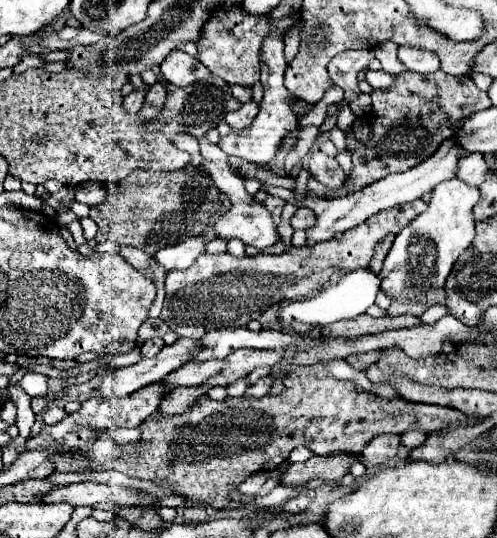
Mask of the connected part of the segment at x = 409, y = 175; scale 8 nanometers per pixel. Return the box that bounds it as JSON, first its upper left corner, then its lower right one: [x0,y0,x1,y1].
[265,136,470,246]

